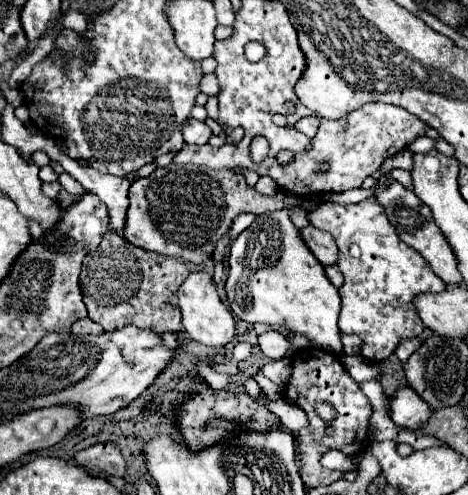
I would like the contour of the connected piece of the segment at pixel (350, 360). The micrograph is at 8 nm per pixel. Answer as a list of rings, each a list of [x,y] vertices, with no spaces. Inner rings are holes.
[[[360,355],[356,357],[344,357],[344,367],[350,373],[350,377],[357,383],[372,381],[380,377],[380,369],[376,363],[366,363]]]

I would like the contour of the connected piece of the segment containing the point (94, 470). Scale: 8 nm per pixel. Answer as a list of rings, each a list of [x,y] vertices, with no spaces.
[[[100,443],[76,453],[76,465],[90,471],[90,475],[124,477],[126,461],[114,443]]]

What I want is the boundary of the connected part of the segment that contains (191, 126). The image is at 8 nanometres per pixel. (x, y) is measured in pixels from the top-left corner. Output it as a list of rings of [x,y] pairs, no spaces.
[[[188,119],[184,123],[182,133],[184,133],[184,143],[194,143],[194,145],[204,145],[212,137],[210,127],[204,121],[196,121],[196,119]]]

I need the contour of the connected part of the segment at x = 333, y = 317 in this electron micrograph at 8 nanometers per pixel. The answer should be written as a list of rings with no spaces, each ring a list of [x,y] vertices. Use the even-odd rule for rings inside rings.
[[[288,211],[258,215],[230,245],[230,275],[226,293],[230,309],[246,323],[284,325],[292,333],[306,335],[312,345],[340,353],[340,297],[328,281],[324,267],[306,247],[300,229],[290,221]]]

